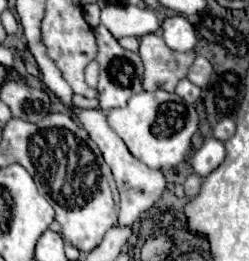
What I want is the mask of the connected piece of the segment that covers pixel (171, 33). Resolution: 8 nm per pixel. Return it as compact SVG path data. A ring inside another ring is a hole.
M170 16L162 22L162 38L176 52L188 52L196 46L194 26L184 16Z

